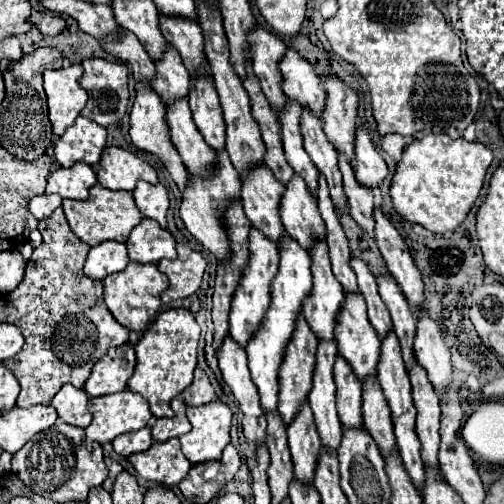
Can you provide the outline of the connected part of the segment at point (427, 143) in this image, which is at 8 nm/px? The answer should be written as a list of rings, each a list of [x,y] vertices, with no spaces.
[[[446,133],[442,135],[424,135],[422,139],[414,139],[402,153],[402,159],[396,167],[396,173],[392,177],[390,185],[390,195],[394,209],[398,215],[402,215],[410,223],[418,223],[426,227],[432,233],[446,233],[454,231],[458,225],[464,223],[466,215],[474,207],[482,185],[484,185],[484,175],[492,163],[492,151],[482,145],[482,143],[470,143],[466,139],[450,139]]]

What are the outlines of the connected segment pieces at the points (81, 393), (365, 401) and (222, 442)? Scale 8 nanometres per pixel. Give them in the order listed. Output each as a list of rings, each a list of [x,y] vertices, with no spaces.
[[[64,385],[50,405],[58,411],[64,423],[74,427],[86,427],[92,421],[88,401],[90,397],[84,389],[76,389],[74,385]]]
[[[368,377],[366,381],[362,381],[362,411],[364,411],[364,427],[376,439],[382,455],[386,457],[388,451],[396,451],[390,407],[376,377]]]
[[[212,401],[200,407],[188,407],[186,417],[192,425],[192,431],[180,437],[186,459],[196,465],[220,457],[230,443],[230,407],[222,401]]]

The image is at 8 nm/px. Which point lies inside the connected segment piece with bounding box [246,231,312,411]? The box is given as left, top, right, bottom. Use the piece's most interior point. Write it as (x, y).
(265, 350)

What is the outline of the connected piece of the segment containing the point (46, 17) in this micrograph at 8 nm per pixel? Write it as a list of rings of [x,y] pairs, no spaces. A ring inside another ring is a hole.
[[[32,11],[32,23],[36,25],[36,29],[42,33],[42,35],[60,35],[62,29],[64,29],[64,19],[54,15],[54,13],[40,13],[40,11]]]

